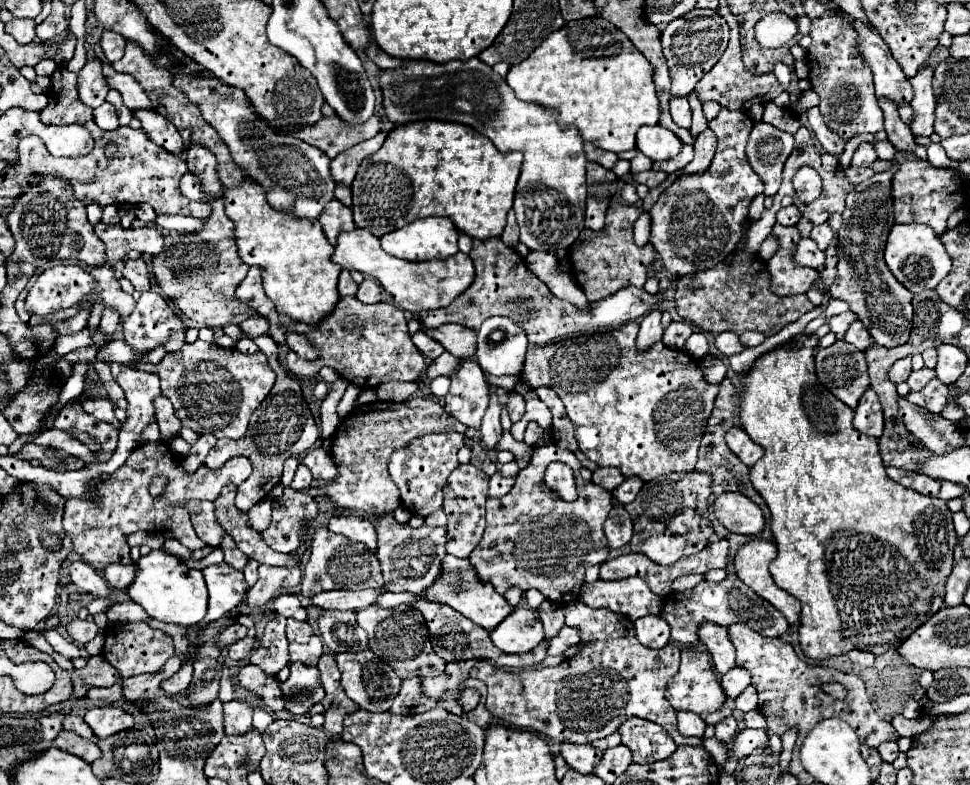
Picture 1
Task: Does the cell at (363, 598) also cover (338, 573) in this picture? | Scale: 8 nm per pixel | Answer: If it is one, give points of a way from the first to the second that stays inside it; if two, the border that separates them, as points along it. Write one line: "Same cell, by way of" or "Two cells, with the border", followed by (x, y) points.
Two cells, with the border (305, 600), (312, 598), (312, 596), (315, 596), (316, 594), (321, 594), (322, 592), (329, 592), (334, 590), (382, 590)

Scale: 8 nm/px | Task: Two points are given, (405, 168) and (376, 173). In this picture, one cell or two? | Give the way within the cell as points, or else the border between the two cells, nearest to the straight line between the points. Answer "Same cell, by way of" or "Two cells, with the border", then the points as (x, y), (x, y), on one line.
Same cell, by way of (382, 180)

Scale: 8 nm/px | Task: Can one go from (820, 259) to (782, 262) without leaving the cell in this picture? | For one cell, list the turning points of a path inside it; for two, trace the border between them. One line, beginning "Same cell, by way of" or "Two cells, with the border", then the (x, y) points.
Two cells, with the border (801, 237), (794, 256), (795, 261), (820, 273)

